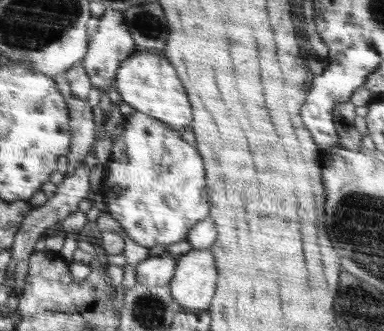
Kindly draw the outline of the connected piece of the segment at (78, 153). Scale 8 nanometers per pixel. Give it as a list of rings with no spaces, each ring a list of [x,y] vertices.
[[[76,96],[68,100],[69,114],[72,118],[73,144],[67,157],[67,171],[64,177],[78,171],[78,164],[88,155],[93,155],[96,142],[96,121],[93,108],[88,100]]]

